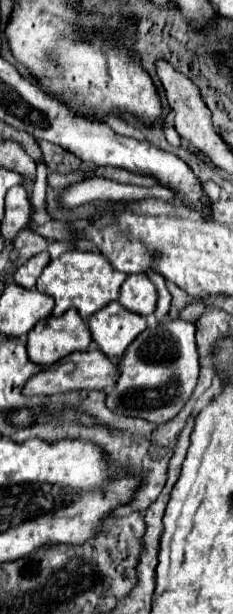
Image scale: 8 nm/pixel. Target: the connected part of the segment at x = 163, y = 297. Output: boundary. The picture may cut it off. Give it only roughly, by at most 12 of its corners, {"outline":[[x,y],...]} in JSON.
{"outline":[[146,271],[148,279],[156,285],[158,303],[154,311],[156,323],[168,315],[170,293],[164,277],[156,271]]}

